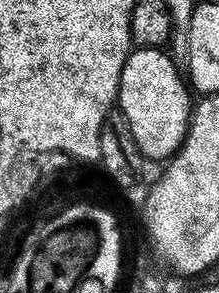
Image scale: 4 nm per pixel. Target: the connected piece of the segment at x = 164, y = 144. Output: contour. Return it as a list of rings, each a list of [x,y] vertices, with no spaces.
[[[134,48],[123,63],[116,104],[131,127],[131,135],[135,135],[135,143],[139,143],[142,158],[148,160],[150,157],[153,161],[164,162],[172,158],[189,131],[191,89],[176,64],[178,62],[164,48]]]

